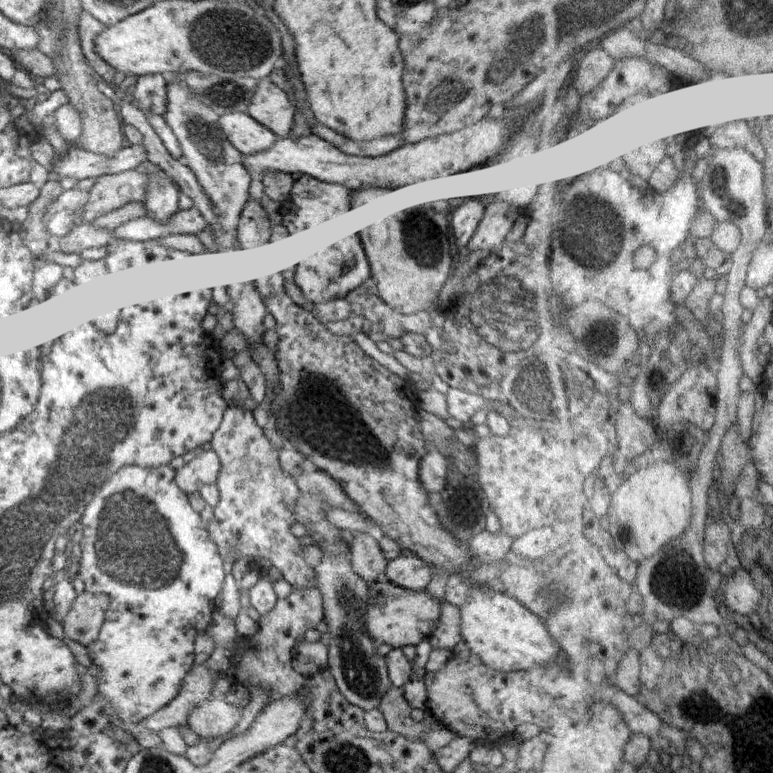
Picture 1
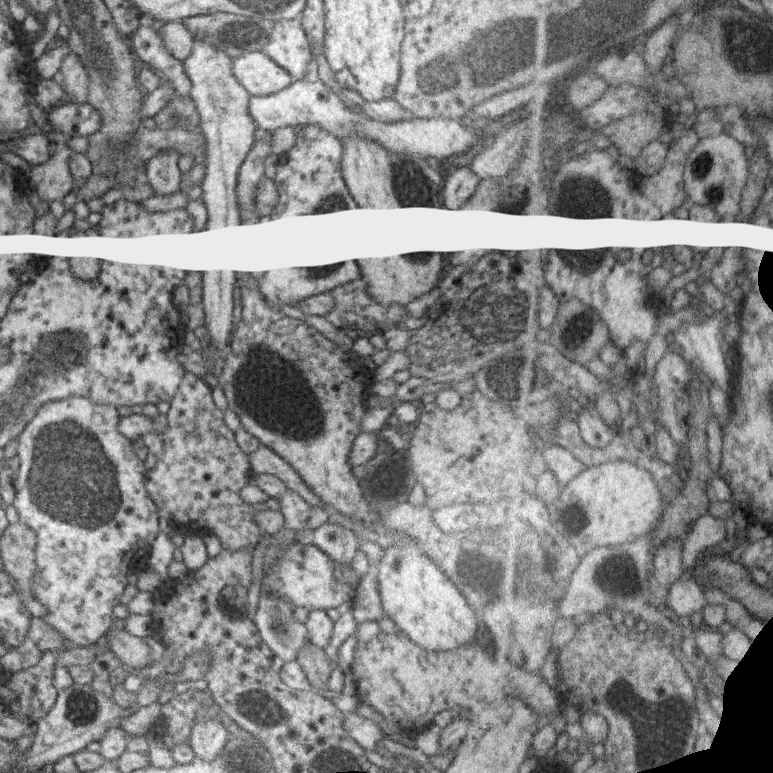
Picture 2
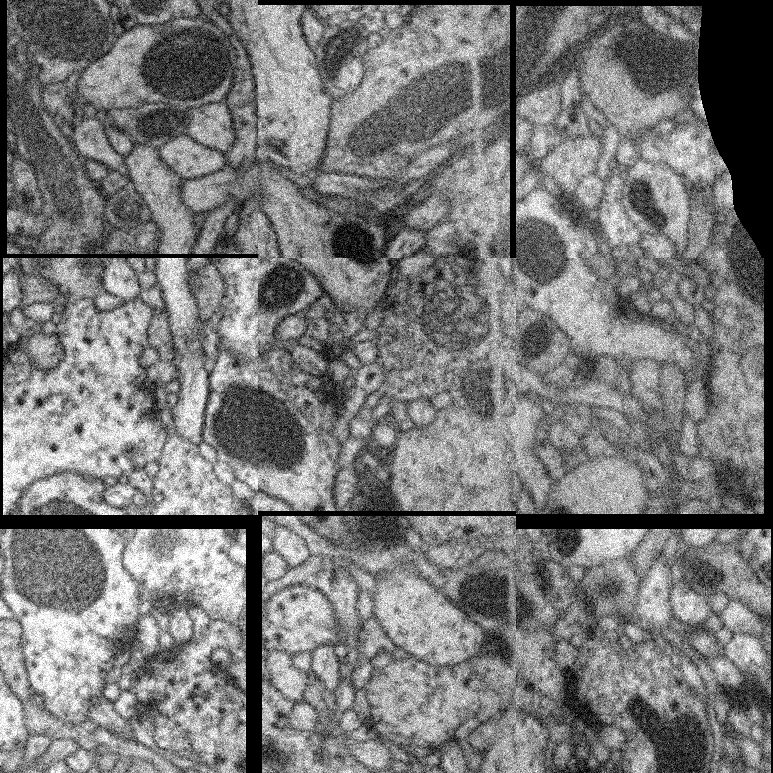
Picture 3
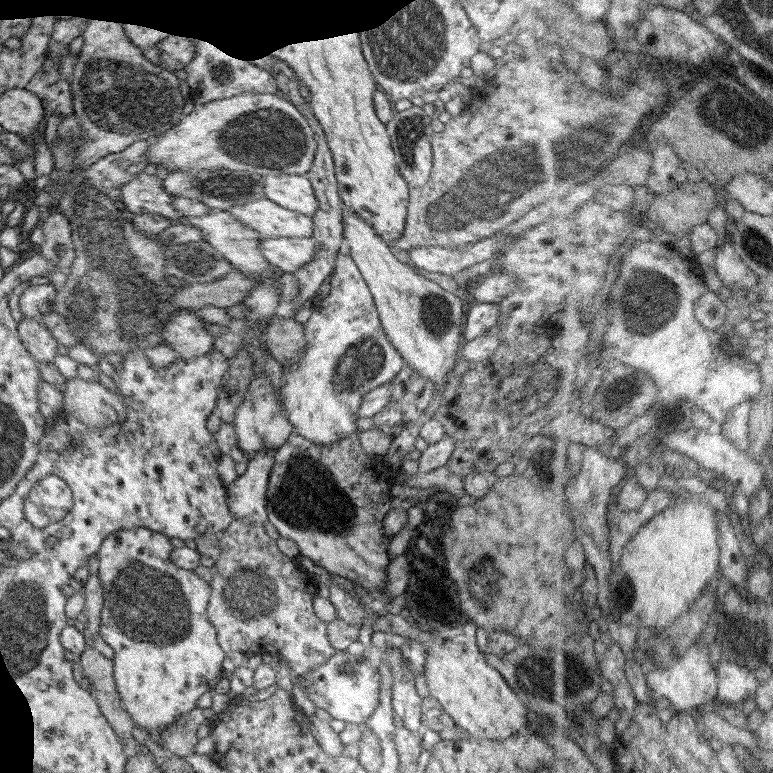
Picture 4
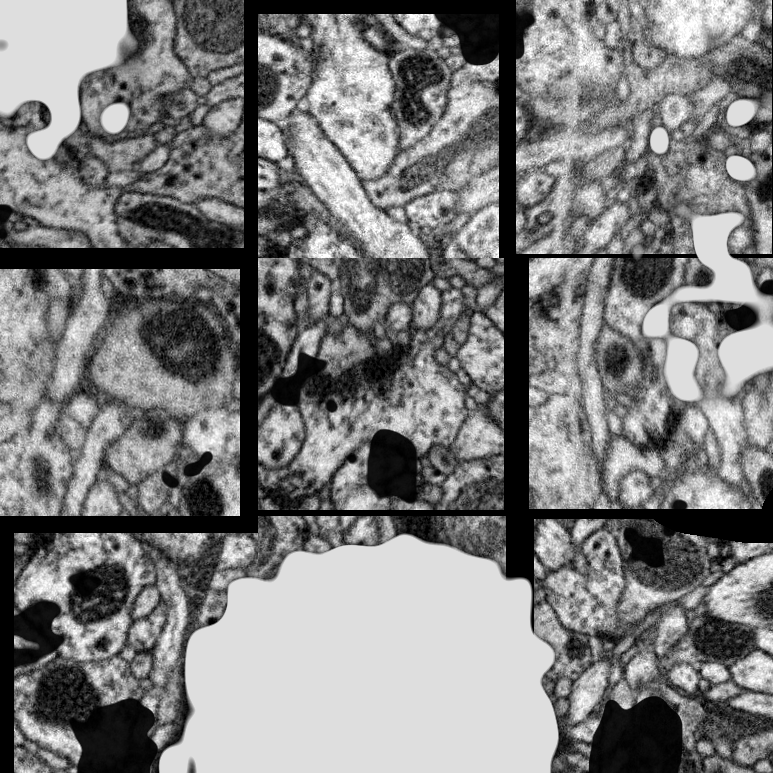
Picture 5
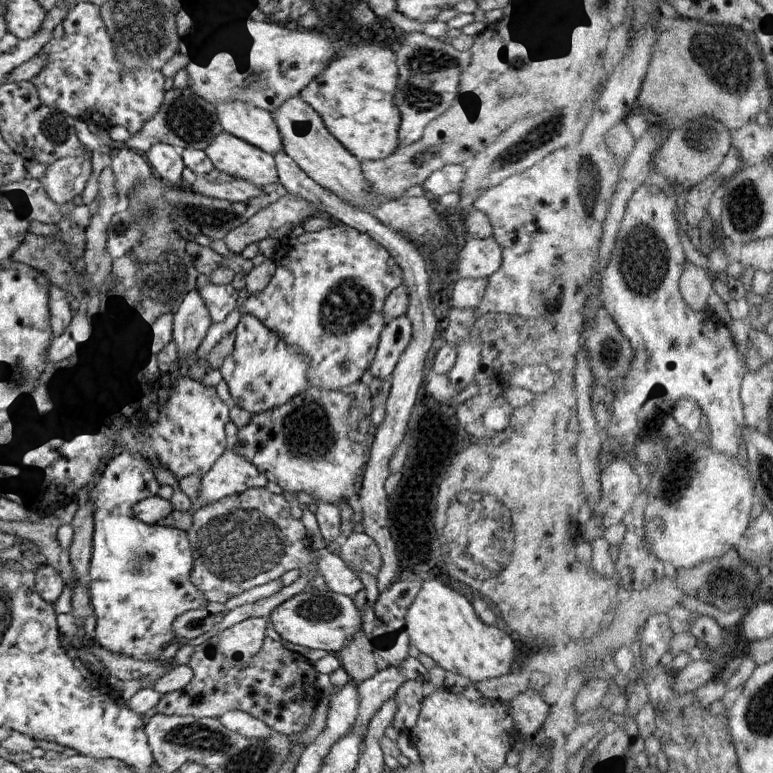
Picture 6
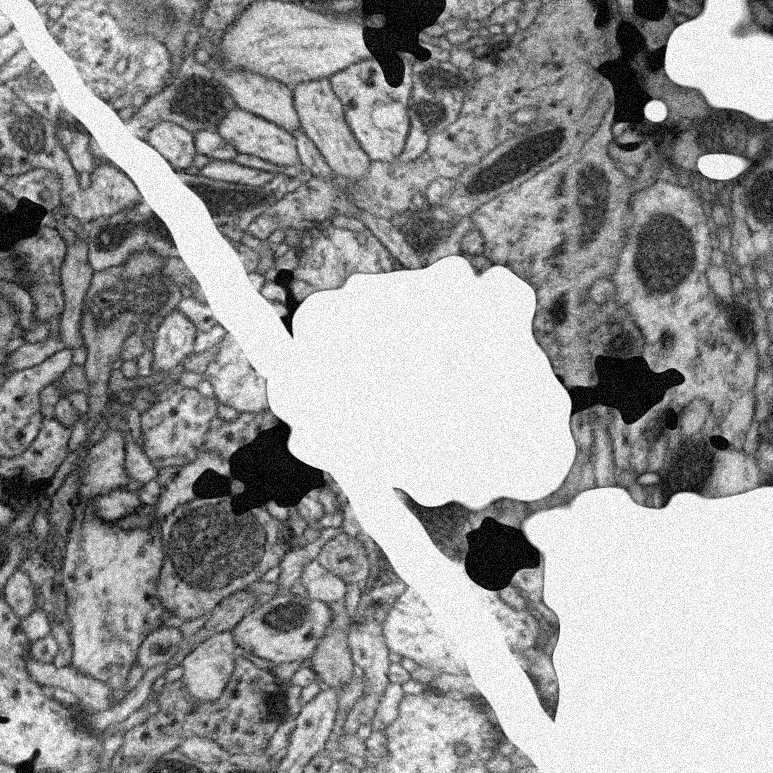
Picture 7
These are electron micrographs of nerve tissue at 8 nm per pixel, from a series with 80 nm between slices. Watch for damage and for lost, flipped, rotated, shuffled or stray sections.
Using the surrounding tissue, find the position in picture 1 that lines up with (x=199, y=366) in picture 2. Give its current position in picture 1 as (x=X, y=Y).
(x=239, y=393)

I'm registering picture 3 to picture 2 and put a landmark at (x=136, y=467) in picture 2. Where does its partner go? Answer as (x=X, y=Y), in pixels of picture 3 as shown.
(x=117, y=545)

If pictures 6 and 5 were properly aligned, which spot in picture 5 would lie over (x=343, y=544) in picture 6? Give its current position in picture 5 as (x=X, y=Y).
(x=341, y=532)

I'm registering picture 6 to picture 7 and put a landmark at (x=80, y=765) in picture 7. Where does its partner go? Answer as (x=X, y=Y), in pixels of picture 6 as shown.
(x=104, y=732)

